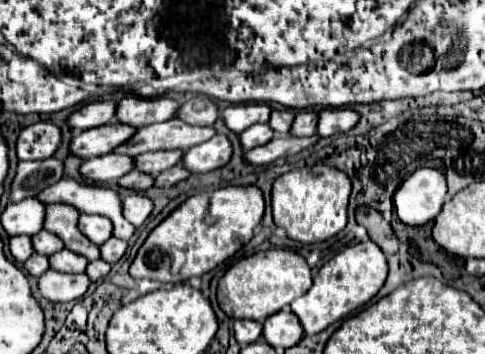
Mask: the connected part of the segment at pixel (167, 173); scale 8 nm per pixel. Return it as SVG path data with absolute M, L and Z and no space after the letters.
M178 164L178 166L172 166L172 168L168 168L168 170L164 170L164 172L158 174L158 176L156 176L156 186L168 188L168 186L174 186L174 184L186 180L188 176L190 176L190 172L184 170L182 164Z

